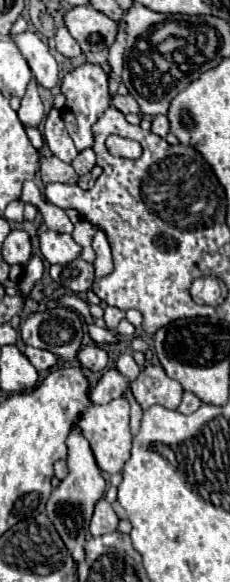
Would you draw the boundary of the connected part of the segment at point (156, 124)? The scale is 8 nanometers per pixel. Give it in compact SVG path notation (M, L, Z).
M154 116L152 120L152 132L158 134L160 138L166 138L166 134L170 132L170 122L166 116Z

